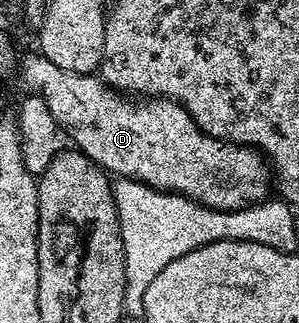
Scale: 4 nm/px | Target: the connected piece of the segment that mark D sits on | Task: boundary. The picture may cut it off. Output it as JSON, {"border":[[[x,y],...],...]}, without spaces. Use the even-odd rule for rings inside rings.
{"border":[[[33,52],[34,54],[26,54],[18,62],[18,86],[30,96],[37,96],[44,100],[44,104],[48,104],[48,112],[52,112],[52,120],[56,120],[59,131],[63,135],[66,134],[71,138],[73,145],[81,150],[83,154],[87,154],[92,161],[103,170],[118,178],[131,178],[137,182],[143,182],[146,186],[151,186],[157,190],[169,190],[176,194],[183,194],[184,197],[192,199],[193,202],[202,202],[208,208],[213,210],[239,210],[240,208],[248,208],[254,206],[258,202],[265,202],[272,194],[272,170],[268,165],[267,159],[261,150],[256,150],[252,146],[238,146],[235,142],[227,142],[224,138],[214,138],[211,134],[206,134],[192,120],[192,116],[185,110],[180,103],[174,102],[171,98],[159,98],[157,96],[147,97],[145,100],[135,100],[133,97],[127,96],[117,90],[113,90],[111,86],[107,86],[101,77],[94,74],[76,74],[74,72],[64,72],[64,68],[56,68],[56,64],[52,64],[52,60],[48,60],[41,52]]]}

